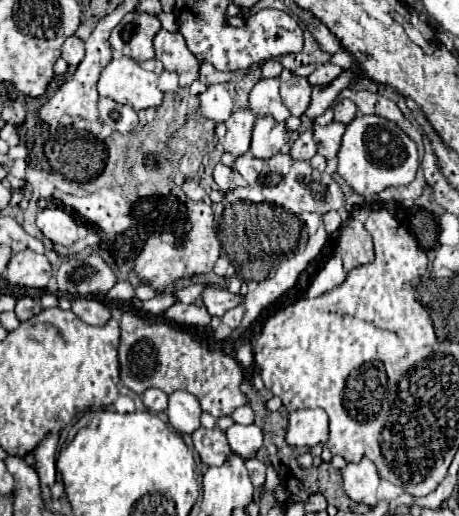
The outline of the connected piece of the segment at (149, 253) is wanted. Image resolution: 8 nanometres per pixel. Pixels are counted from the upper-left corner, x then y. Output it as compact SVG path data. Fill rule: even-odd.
M188 202L184 222L190 224L190 230L184 236L184 242L178 244L178 236L174 232L164 234L152 234L142 246L142 252L138 254L134 262L134 274L140 278L144 286L154 288L158 294L162 294L168 286L172 286L180 278L192 278L194 275L210 274L218 256L220 256L220 240L214 232L214 212L208 202Z

